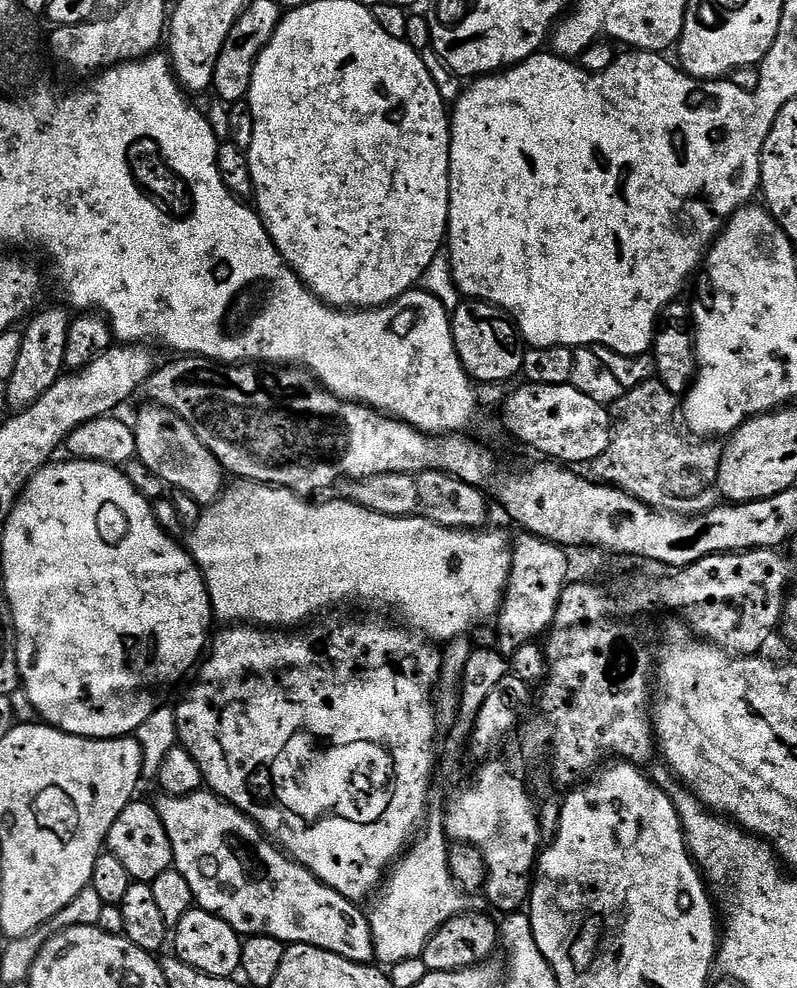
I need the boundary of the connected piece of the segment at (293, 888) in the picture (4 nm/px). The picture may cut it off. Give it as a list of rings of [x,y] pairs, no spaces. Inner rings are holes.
[[[211,790],[164,794],[161,797],[160,801],[155,801],[154,806],[172,843],[175,871],[181,872],[186,882],[190,882],[192,899],[199,907],[208,912],[216,912],[241,934],[269,930],[285,942],[319,942],[343,950],[361,962],[373,959],[372,921],[365,909],[363,912],[362,909],[355,908],[345,893],[336,892],[330,885],[322,883],[311,870],[292,859],[287,851],[277,847],[251,816]]]

